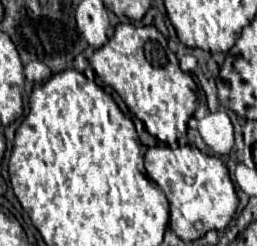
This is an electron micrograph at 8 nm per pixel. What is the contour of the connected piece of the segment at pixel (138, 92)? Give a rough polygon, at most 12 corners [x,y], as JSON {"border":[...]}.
{"border":[[118,24],[90,68],[179,146],[196,84],[154,26]]}

